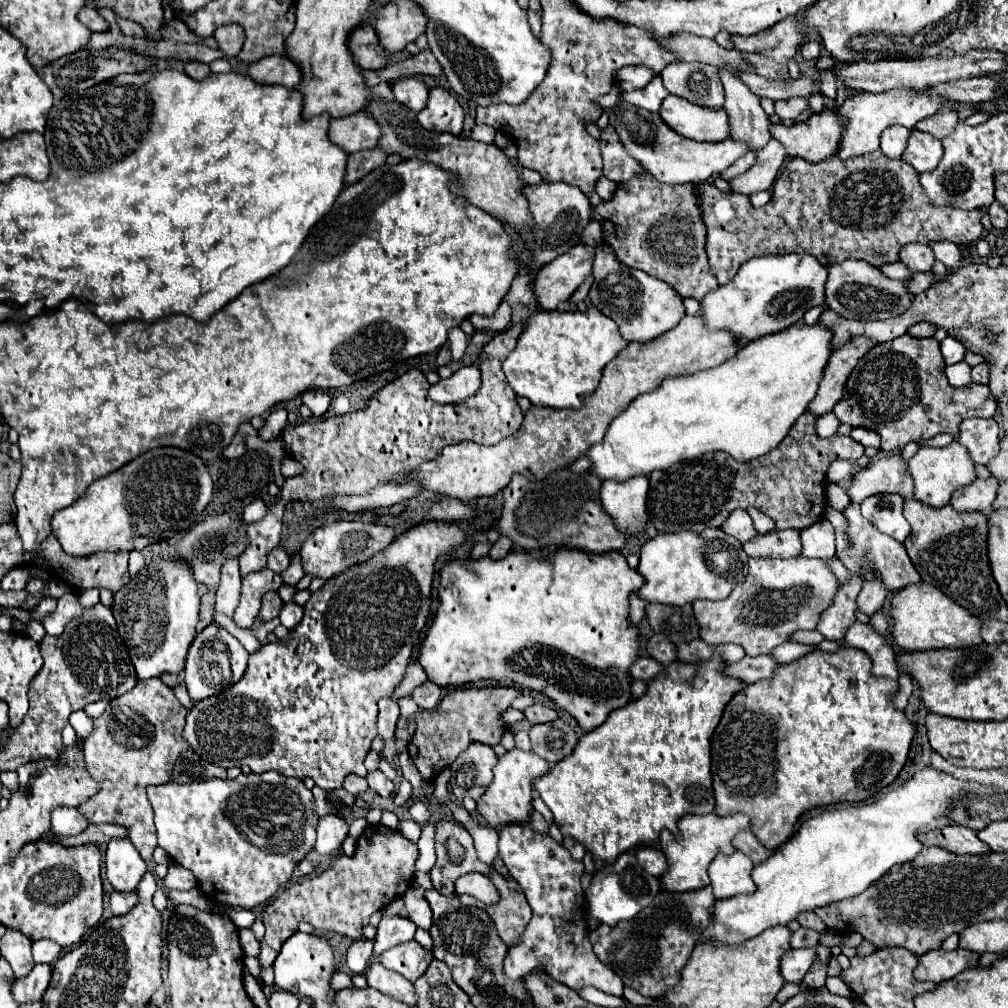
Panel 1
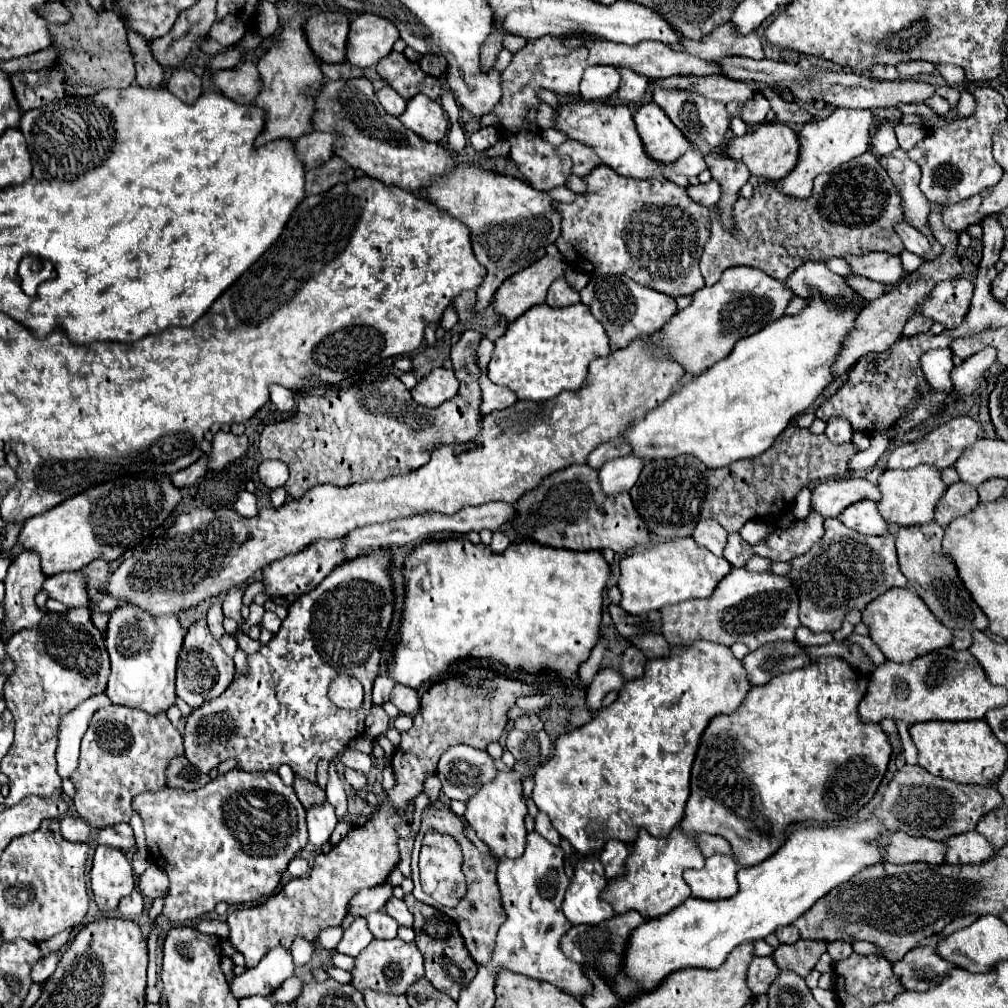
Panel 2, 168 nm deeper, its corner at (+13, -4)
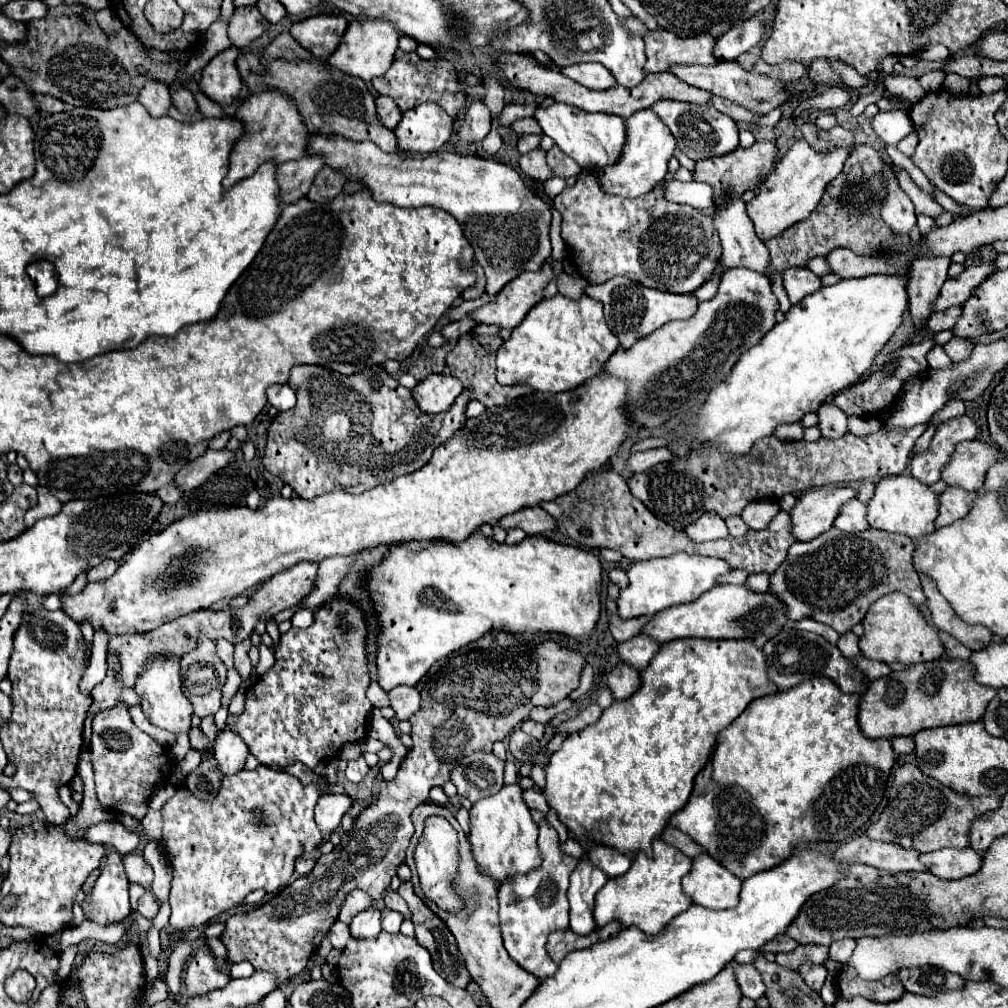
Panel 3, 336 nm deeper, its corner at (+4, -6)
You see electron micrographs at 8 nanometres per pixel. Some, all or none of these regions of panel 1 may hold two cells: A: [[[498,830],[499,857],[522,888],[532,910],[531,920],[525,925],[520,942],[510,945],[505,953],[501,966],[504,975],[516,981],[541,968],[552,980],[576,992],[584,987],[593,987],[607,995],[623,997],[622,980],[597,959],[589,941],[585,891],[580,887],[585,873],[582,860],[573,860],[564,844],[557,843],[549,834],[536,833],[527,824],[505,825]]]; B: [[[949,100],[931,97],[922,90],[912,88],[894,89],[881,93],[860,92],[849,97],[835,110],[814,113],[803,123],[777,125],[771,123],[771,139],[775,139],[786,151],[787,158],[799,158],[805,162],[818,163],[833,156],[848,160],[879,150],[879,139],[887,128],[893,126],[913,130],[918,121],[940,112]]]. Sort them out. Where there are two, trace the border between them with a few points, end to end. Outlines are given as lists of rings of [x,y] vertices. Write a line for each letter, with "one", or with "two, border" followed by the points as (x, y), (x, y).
A: one
B: two, border (835, 110), (835, 115), (842, 125), (842, 129), (833, 152), (834, 155)

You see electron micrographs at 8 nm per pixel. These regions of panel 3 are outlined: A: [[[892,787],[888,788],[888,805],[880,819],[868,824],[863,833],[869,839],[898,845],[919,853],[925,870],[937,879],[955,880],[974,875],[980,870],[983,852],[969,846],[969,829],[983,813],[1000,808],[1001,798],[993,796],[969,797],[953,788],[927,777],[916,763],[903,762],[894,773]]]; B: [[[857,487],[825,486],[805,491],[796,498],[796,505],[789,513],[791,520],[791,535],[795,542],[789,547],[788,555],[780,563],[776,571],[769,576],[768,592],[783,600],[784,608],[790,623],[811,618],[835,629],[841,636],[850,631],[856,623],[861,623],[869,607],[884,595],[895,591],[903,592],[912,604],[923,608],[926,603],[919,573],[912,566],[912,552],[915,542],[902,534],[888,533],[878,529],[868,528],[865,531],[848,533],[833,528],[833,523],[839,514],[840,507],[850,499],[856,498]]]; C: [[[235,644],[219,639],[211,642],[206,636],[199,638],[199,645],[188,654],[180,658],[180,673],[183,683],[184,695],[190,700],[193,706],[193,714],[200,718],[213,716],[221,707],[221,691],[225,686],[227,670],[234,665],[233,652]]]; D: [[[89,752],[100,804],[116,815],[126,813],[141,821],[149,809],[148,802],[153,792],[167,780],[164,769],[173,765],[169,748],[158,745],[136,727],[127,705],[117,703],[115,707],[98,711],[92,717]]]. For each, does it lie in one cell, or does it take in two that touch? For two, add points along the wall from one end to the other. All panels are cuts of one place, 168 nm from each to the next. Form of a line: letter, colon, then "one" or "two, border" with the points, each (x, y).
A: two, border (968, 846), (948, 846), (919, 854)
B: two, border (832, 528), (830, 527), (809, 540), (795, 541)
C: two, border (215, 642), (215, 654), (226, 670)
D: one

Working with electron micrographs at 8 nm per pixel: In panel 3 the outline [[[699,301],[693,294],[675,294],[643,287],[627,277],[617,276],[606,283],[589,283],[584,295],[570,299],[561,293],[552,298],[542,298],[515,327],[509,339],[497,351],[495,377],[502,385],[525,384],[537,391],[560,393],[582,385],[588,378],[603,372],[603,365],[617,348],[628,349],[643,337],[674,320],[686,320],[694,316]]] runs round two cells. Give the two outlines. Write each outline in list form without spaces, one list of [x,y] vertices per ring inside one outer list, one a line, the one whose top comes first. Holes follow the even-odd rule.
[[[617,276],[606,283],[589,283],[584,294],[602,302],[606,323],[612,333],[619,339],[619,346],[628,349],[643,337],[674,320],[686,320],[694,316],[699,304],[693,294],[675,294],[643,287],[627,277]]]
[[[557,293],[557,295],[552,298],[542,298],[542,300],[539,301],[535,307],[532,307],[531,311],[527,313],[522,323],[513,329],[511,337],[509,337],[507,340],[504,340],[503,345],[501,345],[500,349],[498,349],[497,355],[495,357],[495,377],[502,385],[525,384],[525,386],[531,386],[537,391],[550,393],[570,391],[571,389],[575,389],[575,387],[582,385],[586,379],[592,378],[595,375],[600,374],[600,372],[603,372],[602,367],[604,363],[607,362],[607,360],[612,356],[612,353],[617,351],[617,348],[619,347],[619,339],[616,338],[616,335],[612,333],[606,323],[602,302],[592,299],[585,294],[579,299],[570,299],[570,297],[566,297],[561,293]]]

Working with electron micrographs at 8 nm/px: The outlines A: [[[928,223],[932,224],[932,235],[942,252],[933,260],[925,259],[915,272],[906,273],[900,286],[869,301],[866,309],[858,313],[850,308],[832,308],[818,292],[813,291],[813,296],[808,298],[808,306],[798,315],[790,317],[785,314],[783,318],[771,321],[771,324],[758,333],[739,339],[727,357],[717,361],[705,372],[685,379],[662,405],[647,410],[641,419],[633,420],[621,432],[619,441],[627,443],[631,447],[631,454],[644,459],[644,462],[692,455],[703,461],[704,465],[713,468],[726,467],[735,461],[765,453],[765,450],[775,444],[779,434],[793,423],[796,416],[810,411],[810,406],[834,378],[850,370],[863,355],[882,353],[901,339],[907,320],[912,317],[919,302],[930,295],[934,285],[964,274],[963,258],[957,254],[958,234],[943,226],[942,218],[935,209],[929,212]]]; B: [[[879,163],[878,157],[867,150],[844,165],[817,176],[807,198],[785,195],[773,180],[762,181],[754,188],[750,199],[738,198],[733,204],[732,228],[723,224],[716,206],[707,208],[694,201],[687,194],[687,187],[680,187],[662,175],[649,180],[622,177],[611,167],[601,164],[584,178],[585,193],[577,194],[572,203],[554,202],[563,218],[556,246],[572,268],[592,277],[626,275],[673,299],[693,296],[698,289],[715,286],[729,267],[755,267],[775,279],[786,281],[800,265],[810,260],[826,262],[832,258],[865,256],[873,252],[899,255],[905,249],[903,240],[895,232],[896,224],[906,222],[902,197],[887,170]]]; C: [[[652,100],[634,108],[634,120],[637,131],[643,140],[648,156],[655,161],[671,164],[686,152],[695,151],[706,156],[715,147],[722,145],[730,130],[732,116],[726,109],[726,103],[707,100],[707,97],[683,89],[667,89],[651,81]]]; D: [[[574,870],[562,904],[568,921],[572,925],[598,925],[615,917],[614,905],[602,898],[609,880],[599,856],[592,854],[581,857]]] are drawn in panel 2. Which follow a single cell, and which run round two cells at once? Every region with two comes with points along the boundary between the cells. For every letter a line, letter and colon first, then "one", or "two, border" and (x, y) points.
A: two, border (857, 313), (852, 327), (842, 339), (841, 348), (831, 366), (833, 378)
B: two, border (709, 208), (709, 234), (699, 257), (699, 269), (705, 286)
C: two, border (652, 99), (691, 143), (693, 150)
D: one

